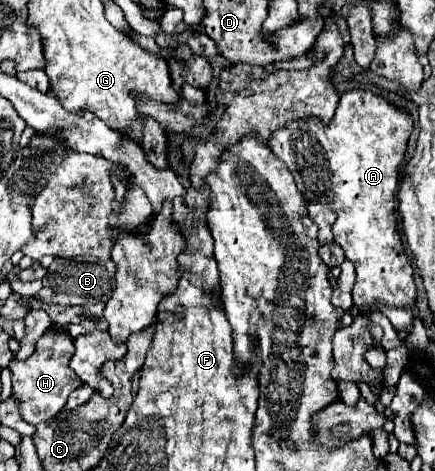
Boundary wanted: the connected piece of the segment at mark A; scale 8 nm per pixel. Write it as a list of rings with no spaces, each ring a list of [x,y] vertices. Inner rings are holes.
[[[351,89],[351,91],[345,91],[341,95],[341,101],[337,105],[337,111],[335,111],[335,117],[329,121],[329,123],[323,123],[321,119],[317,117],[305,117],[305,119],[297,119],[297,121],[291,121],[289,125],[285,127],[279,127],[277,131],[273,131],[269,135],[269,147],[271,151],[289,167],[289,171],[293,173],[295,177],[295,183],[297,183],[297,189],[305,195],[305,199],[309,201],[319,201],[319,203],[327,203],[329,209],[333,209],[337,213],[337,221],[333,225],[333,235],[335,235],[335,241],[343,247],[347,259],[355,265],[355,271],[357,271],[357,283],[353,287],[353,301],[355,305],[365,311],[367,307],[375,309],[375,303],[377,301],[383,301],[385,305],[389,307],[411,307],[415,303],[415,297],[417,297],[417,291],[415,291],[415,281],[413,281],[413,267],[407,259],[407,253],[405,253],[405,247],[403,247],[403,241],[401,241],[401,235],[399,235],[399,229],[397,229],[397,191],[399,191],[399,167],[401,163],[405,161],[405,153],[407,153],[407,141],[409,141],[409,135],[411,135],[411,129],[413,129],[413,119],[411,115],[405,111],[405,109],[399,109],[395,105],[391,105],[385,97],[373,93],[371,89]]]

